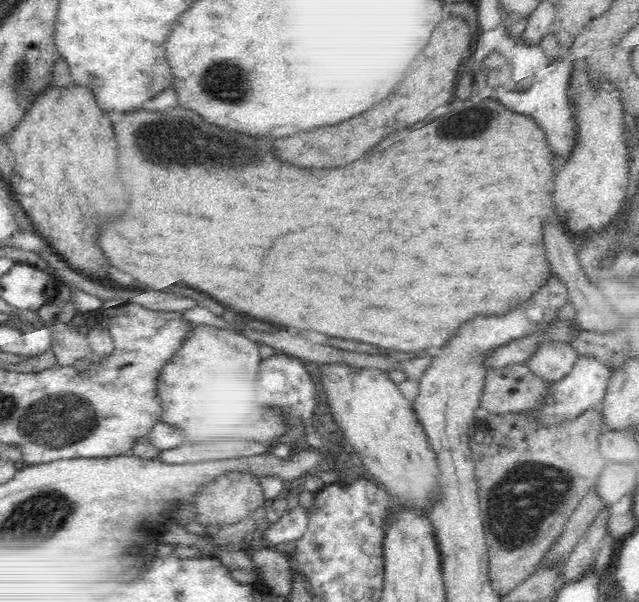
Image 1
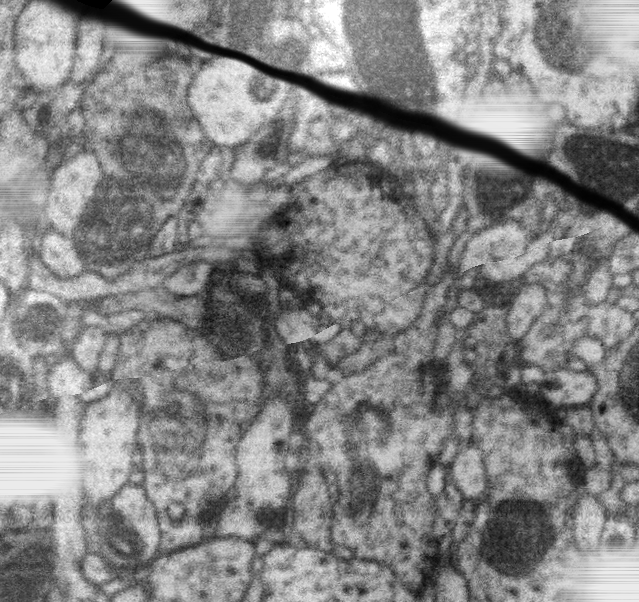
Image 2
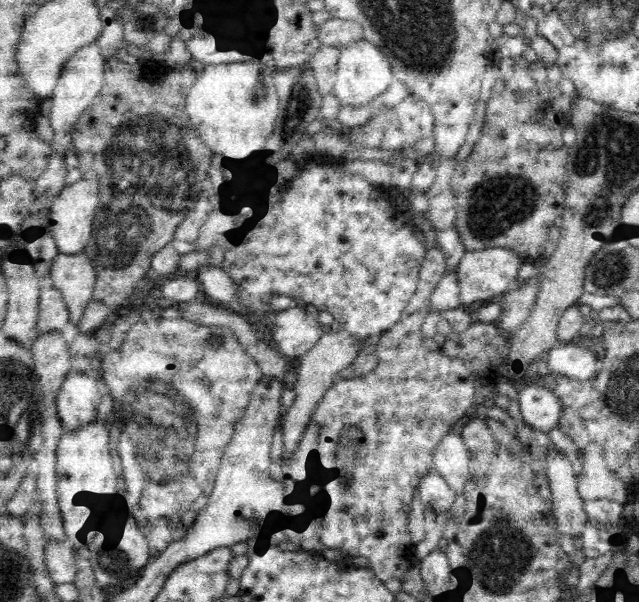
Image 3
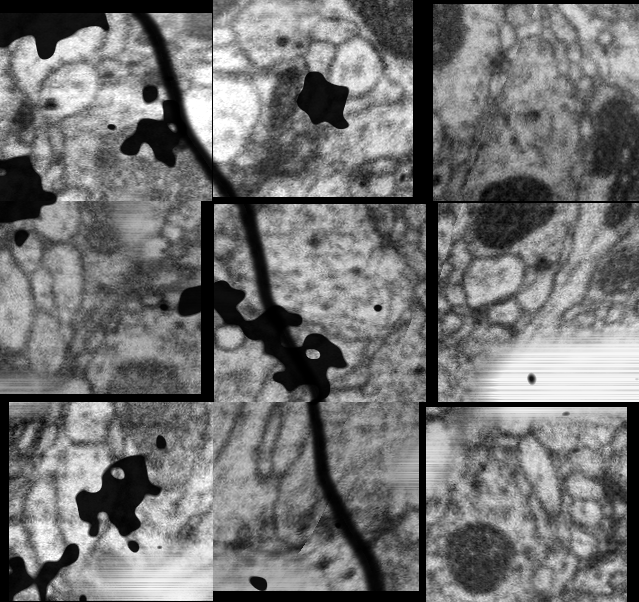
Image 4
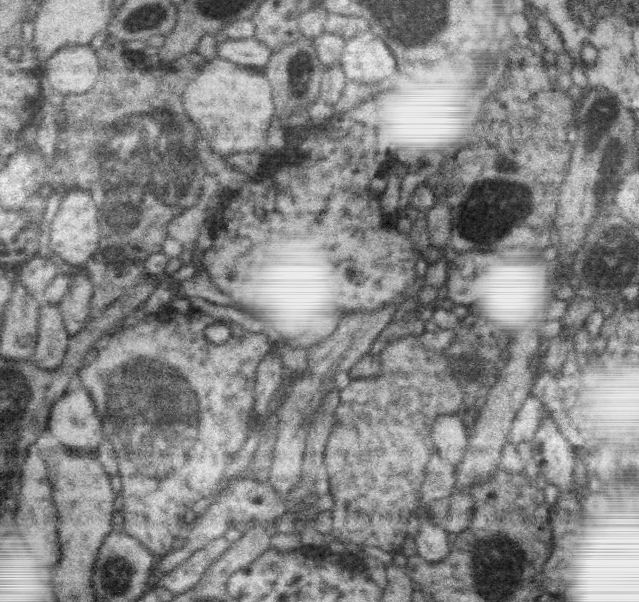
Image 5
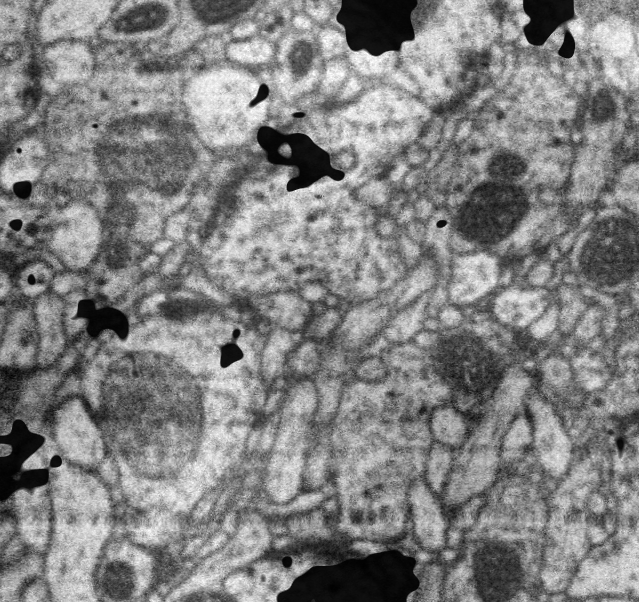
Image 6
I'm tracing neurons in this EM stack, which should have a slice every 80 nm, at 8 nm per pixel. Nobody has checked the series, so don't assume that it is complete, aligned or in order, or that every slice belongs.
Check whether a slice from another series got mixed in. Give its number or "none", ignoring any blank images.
1

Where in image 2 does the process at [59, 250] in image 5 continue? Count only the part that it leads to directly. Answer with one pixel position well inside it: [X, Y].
[73, 186]

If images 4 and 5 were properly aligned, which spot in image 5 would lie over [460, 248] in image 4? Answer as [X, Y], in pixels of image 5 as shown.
[446, 243]

